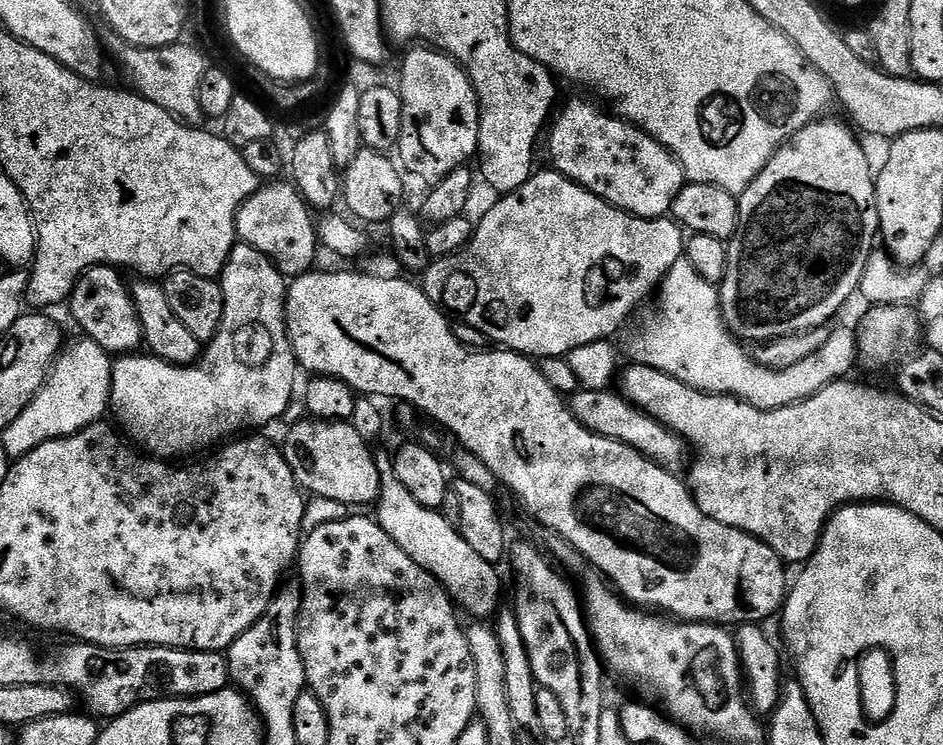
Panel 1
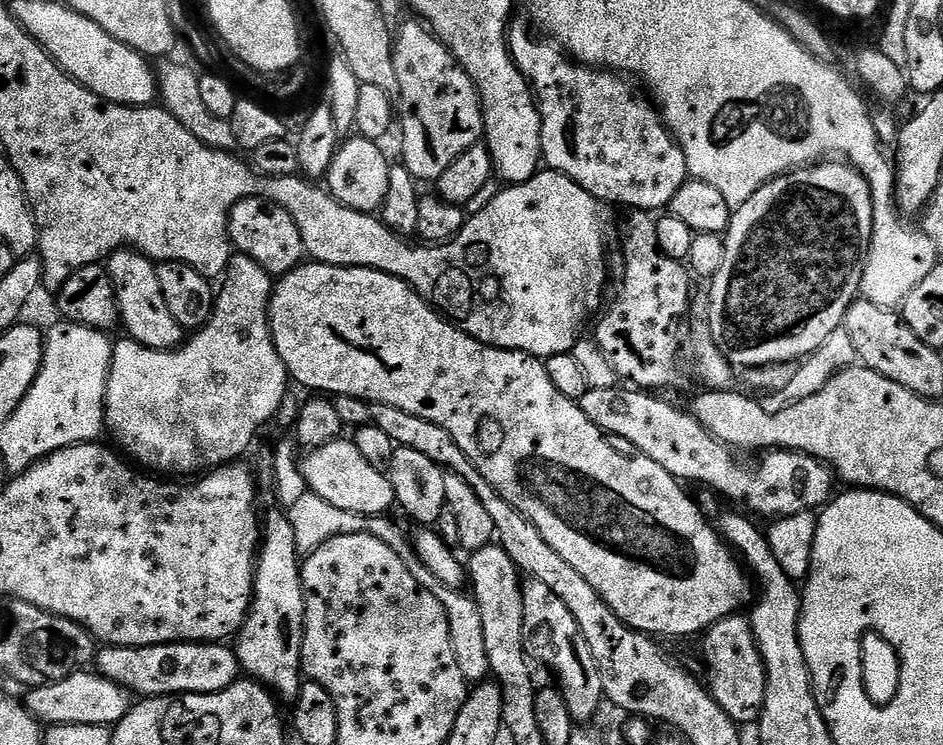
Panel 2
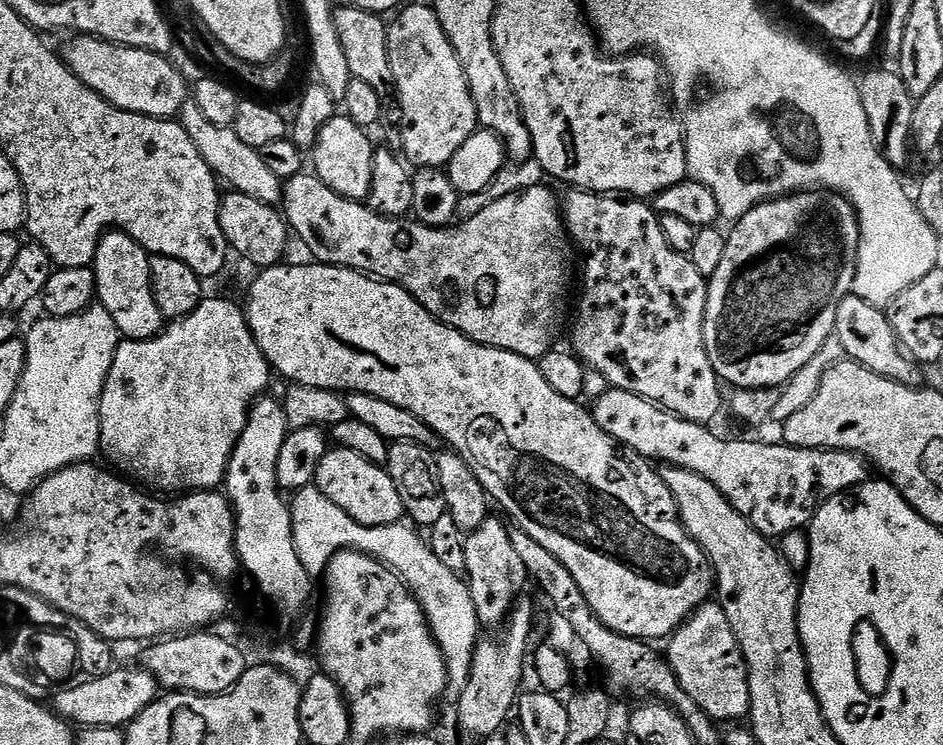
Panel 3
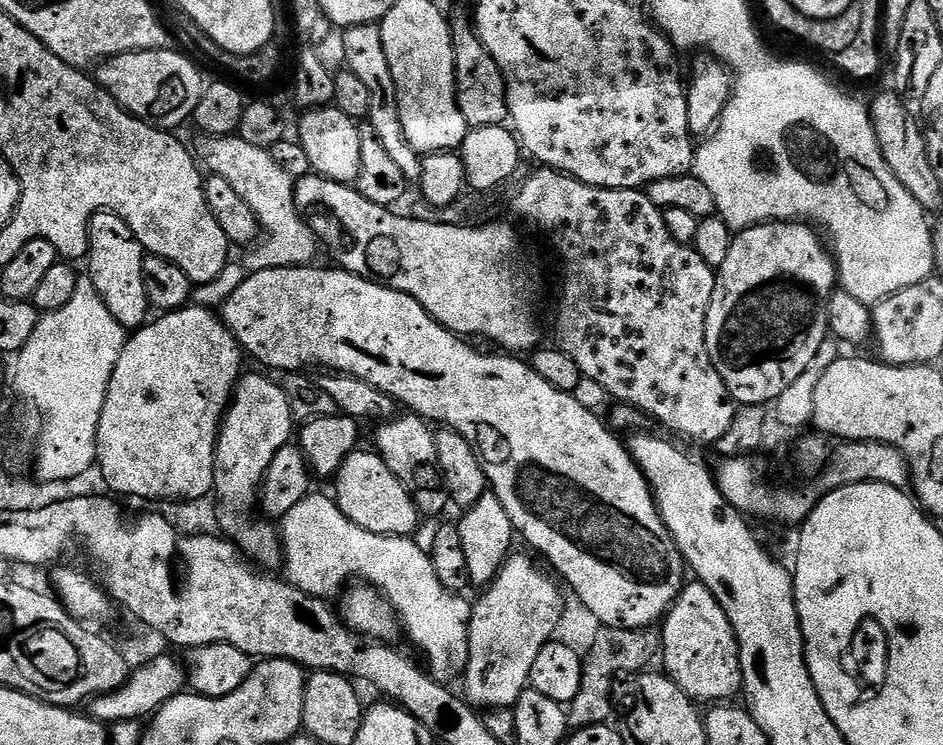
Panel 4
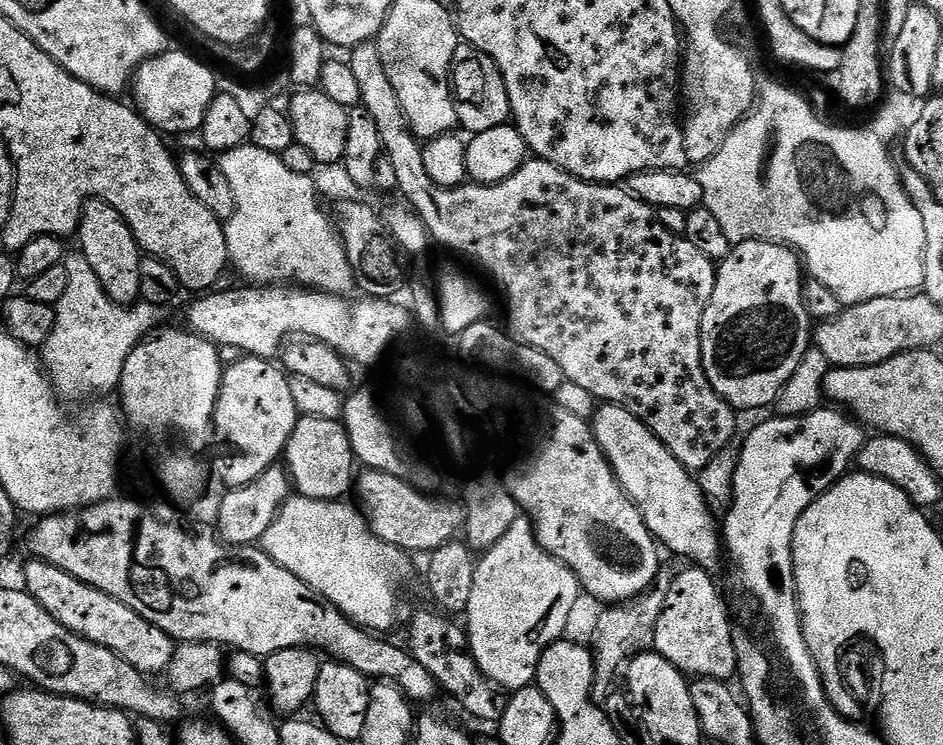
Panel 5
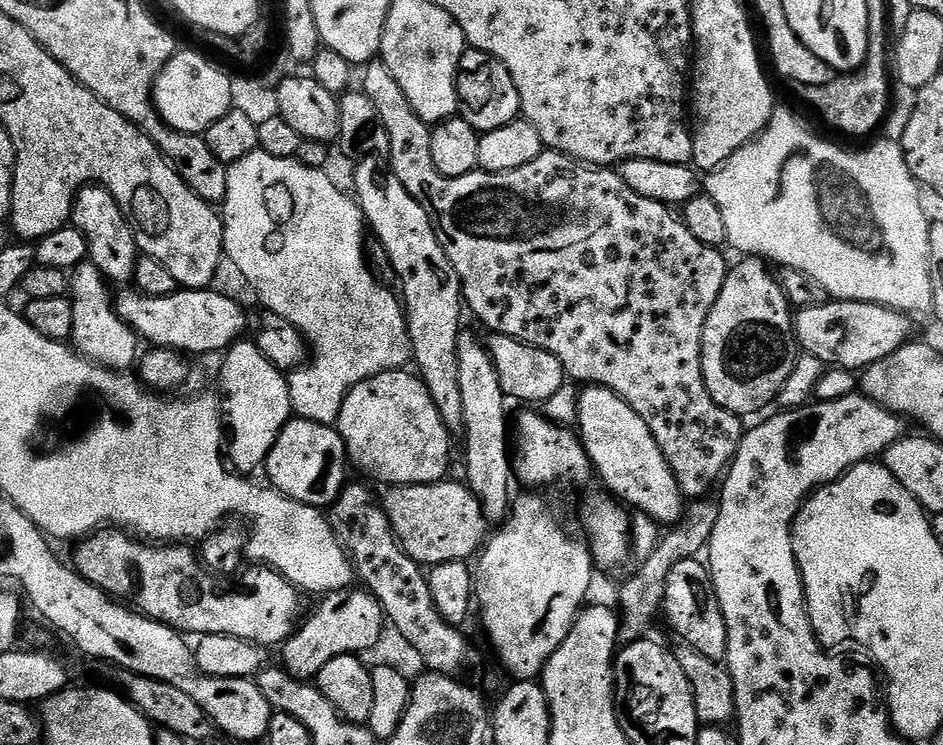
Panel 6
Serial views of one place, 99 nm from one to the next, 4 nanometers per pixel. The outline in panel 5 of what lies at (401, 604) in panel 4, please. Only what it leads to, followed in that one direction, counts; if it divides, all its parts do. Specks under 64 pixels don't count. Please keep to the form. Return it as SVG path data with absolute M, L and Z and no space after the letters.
M299 494L289 496L288 501L280 507L280 513L270 530L266 530L262 547L266 555L278 562L278 566L302 578L306 586L326 597L343 616L348 617L359 628L373 634L384 634L396 620L396 591L408 576L409 557L394 545L378 539L363 515L351 503L344 503L348 502L315 500Z

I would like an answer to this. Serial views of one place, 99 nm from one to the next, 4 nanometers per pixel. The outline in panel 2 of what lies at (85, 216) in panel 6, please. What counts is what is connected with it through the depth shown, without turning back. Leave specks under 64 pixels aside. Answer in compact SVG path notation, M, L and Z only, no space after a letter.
M129 247L113 252L107 257L106 267L110 282L114 286L116 305L120 311L120 324L125 328L127 339L141 344L143 348L163 348L171 350L183 345L186 340L186 329L178 326L174 314L162 298L162 285L158 283L157 265L149 260L143 252Z

